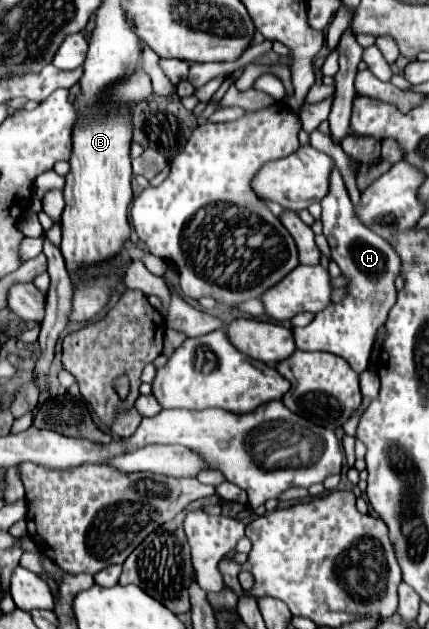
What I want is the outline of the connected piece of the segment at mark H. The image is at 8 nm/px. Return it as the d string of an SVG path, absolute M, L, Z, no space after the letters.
M336 167L330 173L330 195L326 195L326 199L322 199L322 223L324 223L324 235L330 241L332 259L338 263L342 275L346 279L350 279L350 297L344 297L340 303L330 305L328 309L320 311L310 325L292 327L294 341L296 341L296 347L302 349L302 351L328 351L328 353L340 355L350 363L350 367L356 373L362 373L368 367L368 357L370 357L370 351L372 351L372 345L374 345L374 339L376 339L376 331L378 331L380 325L386 323L388 311L396 303L396 293L398 291L396 291L394 281L400 275L400 259L398 259L398 253L394 251L394 247L390 247L388 241L374 235L368 227L364 227L354 217L354 205L348 197L342 175Z

